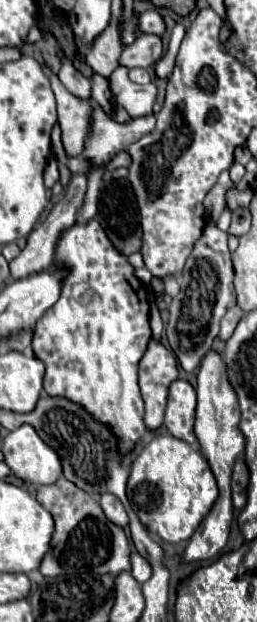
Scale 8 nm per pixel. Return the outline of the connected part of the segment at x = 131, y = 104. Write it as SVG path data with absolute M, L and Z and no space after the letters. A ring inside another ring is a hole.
M118 66L110 76L110 90L114 86L114 100L126 112L130 118L138 118L152 112L152 104L156 100L156 88L152 84L138 86L130 81L129 70L124 66Z

